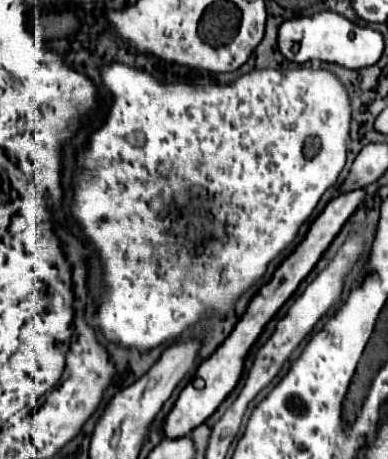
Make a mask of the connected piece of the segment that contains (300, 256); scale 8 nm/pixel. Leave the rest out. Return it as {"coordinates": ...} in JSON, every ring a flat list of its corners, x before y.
{"coordinates":[[353,190,353,192,347,192,347,194,341,194,337,196,335,200,331,200,327,204,327,208,317,216,317,220,311,224,305,240,293,250,293,254,289,254,283,264,275,270,273,278,253,296,253,300,249,302,245,314,241,316,241,320,237,322,237,326,233,328,233,332,229,334,229,338,213,352,213,356,209,356,207,360,203,360,197,368,197,374,205,386,203,388,195,388,193,382,189,382,183,392,179,394,173,410,167,414,165,422,163,422,163,436,165,438,183,438,187,436,193,428,197,428,199,424,203,424,215,410,217,406,225,400,225,396,237,386,239,378,241,378,241,372,243,372,243,362,245,362,245,356,251,348,251,344,257,340,257,336,261,334,263,326,273,318,273,314,285,304,285,300,297,290,299,282,311,272,311,268,317,264,317,260,321,258,321,254,325,252,325,248,331,244,331,240,339,234,341,226,347,222,347,218,357,210,357,206,363,202,363,196,365,196,365,190]]}

